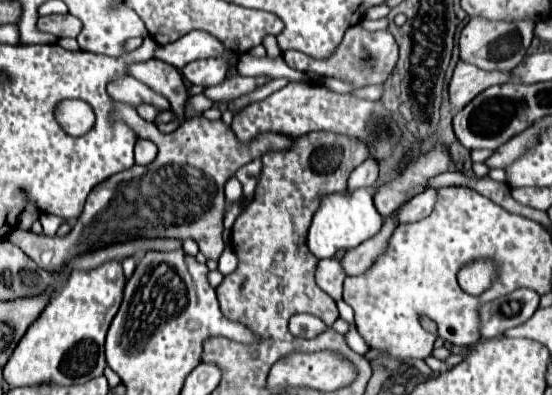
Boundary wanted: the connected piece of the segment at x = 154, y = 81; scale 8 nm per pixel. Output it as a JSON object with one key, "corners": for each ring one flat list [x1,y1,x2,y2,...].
{"corners":[[146,60,146,62,138,62,130,66,130,74,140,80,142,84,146,84,148,88,153,89,159,94,165,96,170,102,172,112,175,112,176,118,168,124,160,124,158,130,162,132,174,132,178,128,178,124,185,118,186,100,188,92,186,92,186,84,184,78,180,74,178,68,162,62,162,60]]}

